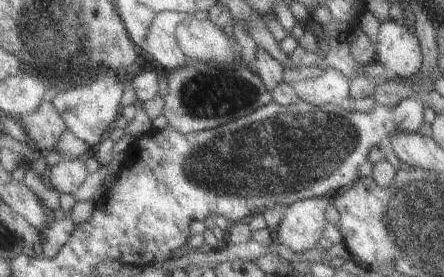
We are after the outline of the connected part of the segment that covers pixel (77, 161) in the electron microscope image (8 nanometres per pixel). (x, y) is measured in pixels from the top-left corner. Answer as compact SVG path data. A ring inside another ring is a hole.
M62 157L50 168L50 182L60 195L73 194L87 180L88 171L85 158Z

